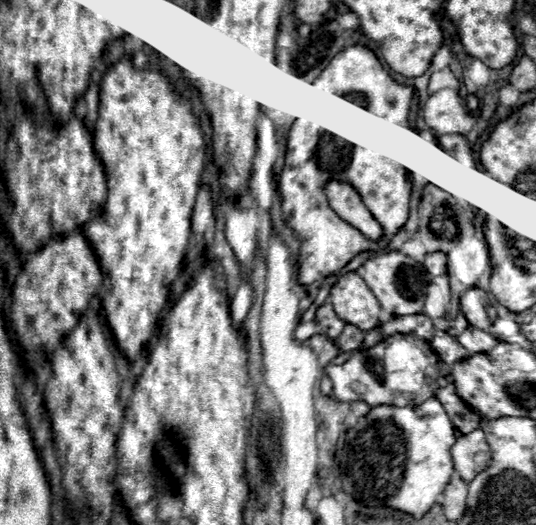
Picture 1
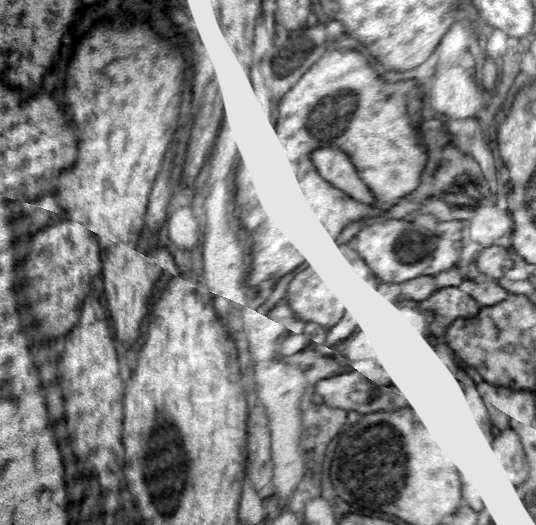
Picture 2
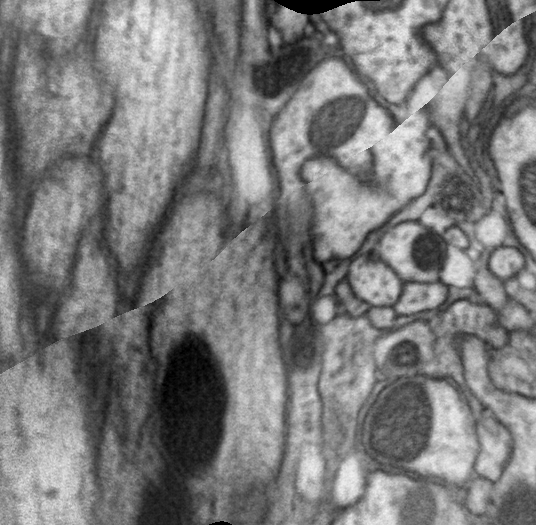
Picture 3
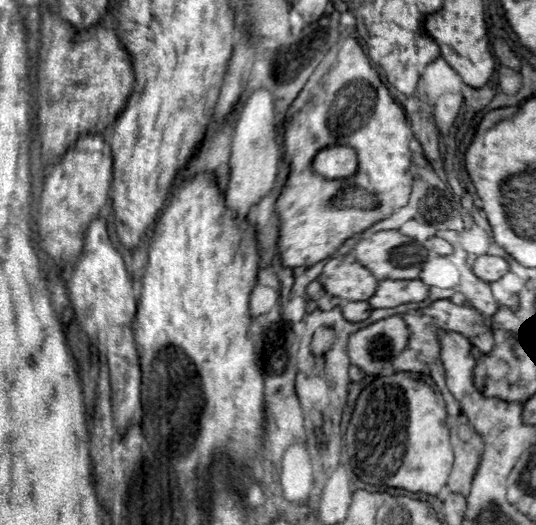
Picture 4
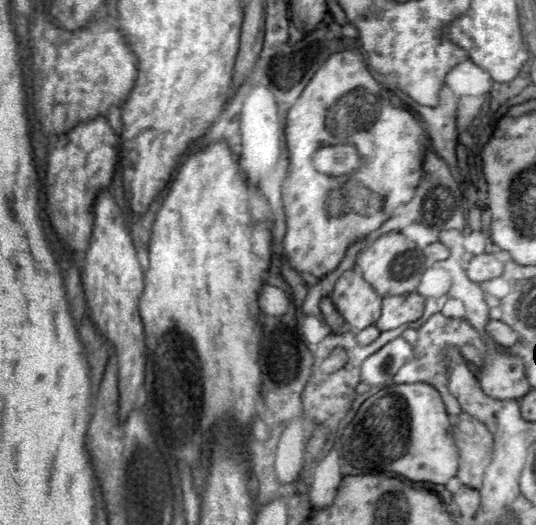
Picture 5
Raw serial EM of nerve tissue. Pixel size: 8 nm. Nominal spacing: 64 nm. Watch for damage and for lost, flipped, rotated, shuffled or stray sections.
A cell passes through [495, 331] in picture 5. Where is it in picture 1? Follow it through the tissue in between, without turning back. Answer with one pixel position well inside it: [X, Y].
[477, 341]

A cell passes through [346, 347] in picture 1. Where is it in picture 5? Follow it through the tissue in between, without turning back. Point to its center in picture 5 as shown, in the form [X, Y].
[369, 335]

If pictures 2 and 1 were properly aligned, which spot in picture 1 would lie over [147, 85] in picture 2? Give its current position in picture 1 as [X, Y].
[171, 109]

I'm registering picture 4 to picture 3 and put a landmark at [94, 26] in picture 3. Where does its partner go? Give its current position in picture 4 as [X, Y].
[117, 14]

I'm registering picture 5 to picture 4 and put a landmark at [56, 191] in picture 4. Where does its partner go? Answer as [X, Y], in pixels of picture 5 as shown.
[58, 182]

